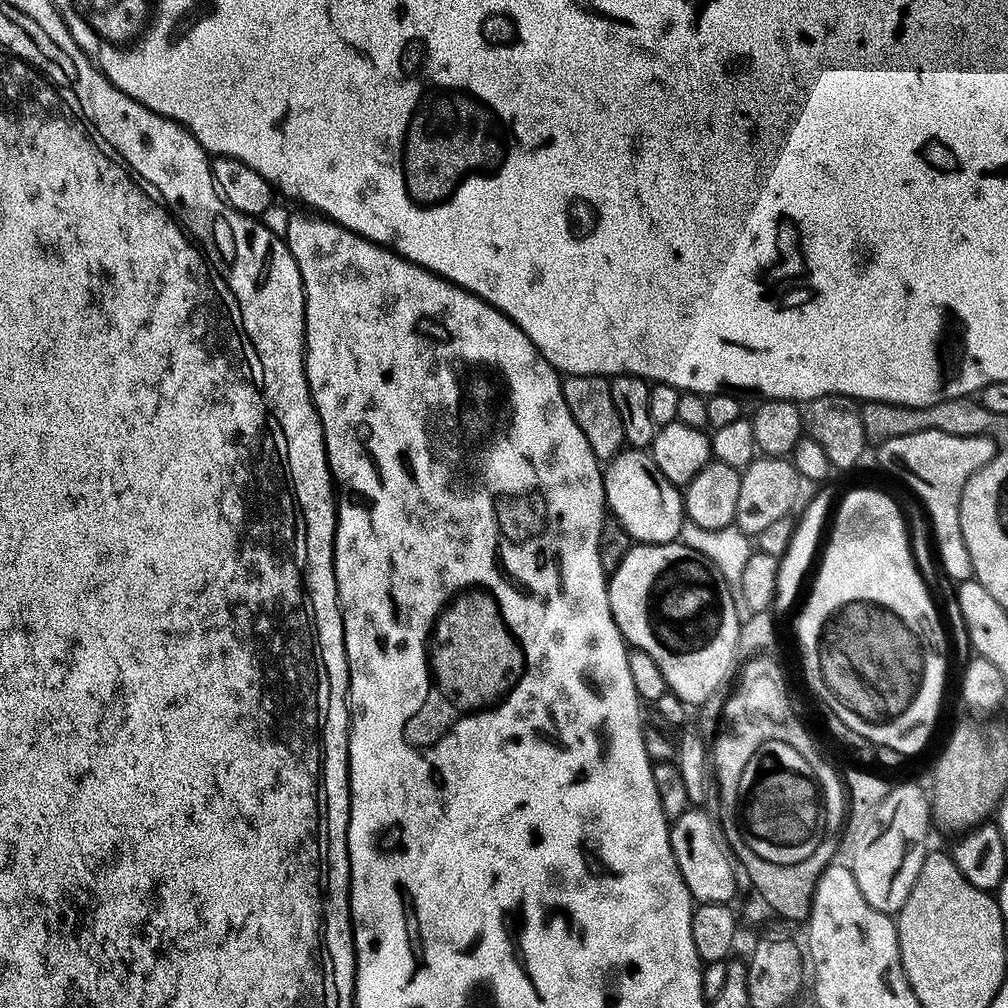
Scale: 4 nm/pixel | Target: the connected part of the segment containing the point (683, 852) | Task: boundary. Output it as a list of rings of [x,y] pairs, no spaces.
[[[692,806],[671,821],[668,833],[670,846],[674,850],[674,862],[678,862],[678,870],[696,904],[732,904],[736,896],[737,869],[729,849],[722,843],[717,821],[713,817],[711,820],[704,810],[703,807]]]

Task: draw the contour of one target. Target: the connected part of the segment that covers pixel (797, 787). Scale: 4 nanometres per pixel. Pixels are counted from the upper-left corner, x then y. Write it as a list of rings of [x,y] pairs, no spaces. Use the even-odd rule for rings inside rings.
[[[767,740],[764,744],[758,746],[741,772],[740,804],[738,800],[738,816],[742,821],[742,831],[744,840],[766,862],[775,864],[793,864],[802,862],[814,854],[814,850],[825,839],[826,827],[824,822],[824,813],[822,811],[821,791],[817,787],[816,778],[806,758],[798,754],[792,745],[786,742]]]

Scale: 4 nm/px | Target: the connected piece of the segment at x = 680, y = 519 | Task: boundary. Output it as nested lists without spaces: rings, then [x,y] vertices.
[[[625,447],[603,469],[604,499],[609,513],[642,544],[670,544],[679,537],[686,523],[684,498],[681,489],[671,484],[658,470],[651,451]]]

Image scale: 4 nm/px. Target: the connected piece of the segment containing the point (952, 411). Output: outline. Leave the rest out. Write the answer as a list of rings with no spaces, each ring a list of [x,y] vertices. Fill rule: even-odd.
[[[959,396],[943,400],[925,408],[911,408],[905,404],[887,404],[881,400],[869,400],[860,404],[862,426],[869,441],[883,442],[890,438],[902,438],[906,434],[918,434],[926,430],[938,430],[951,436],[983,436],[991,433],[998,417],[975,399]],[[876,440],[876,441],[875,441]]]

